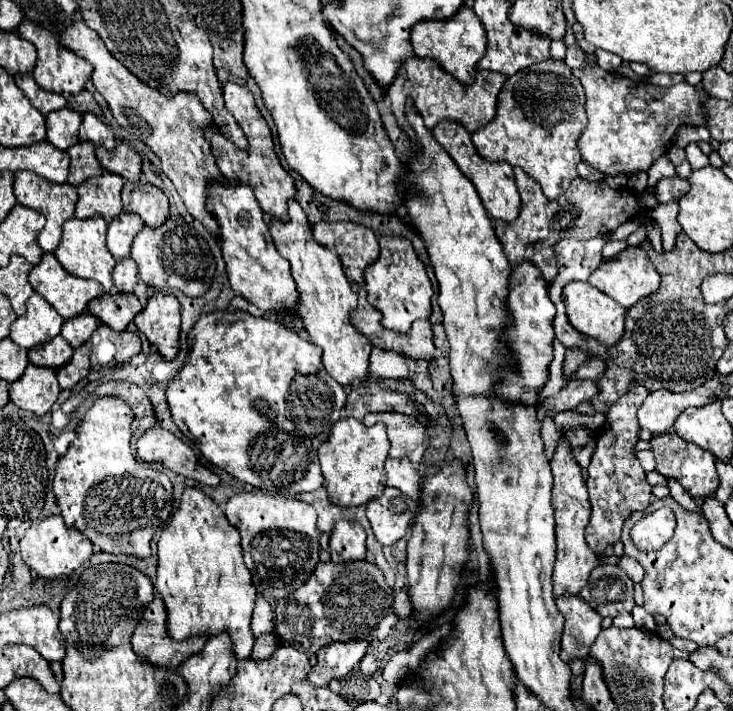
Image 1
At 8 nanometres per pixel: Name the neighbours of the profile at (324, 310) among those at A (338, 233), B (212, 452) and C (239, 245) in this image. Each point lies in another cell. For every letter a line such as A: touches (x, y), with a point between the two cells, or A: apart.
A: touches (335, 253)
B: touches (323, 365)
C: touches (286, 260)

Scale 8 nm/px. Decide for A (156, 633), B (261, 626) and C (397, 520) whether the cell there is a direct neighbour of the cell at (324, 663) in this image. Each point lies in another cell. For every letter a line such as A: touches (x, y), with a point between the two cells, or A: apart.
A: apart
B: apart
C: apart

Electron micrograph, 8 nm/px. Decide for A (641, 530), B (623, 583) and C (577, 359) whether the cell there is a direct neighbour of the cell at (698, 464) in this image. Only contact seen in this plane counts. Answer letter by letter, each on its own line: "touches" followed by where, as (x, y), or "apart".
A: apart
B: apart
C: apart

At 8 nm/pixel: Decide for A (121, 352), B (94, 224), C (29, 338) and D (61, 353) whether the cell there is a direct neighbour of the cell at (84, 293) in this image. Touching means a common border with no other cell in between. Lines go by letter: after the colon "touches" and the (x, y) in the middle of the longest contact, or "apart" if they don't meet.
A: apart
B: touches (77, 276)
C: touches (50, 304)
D: apart

